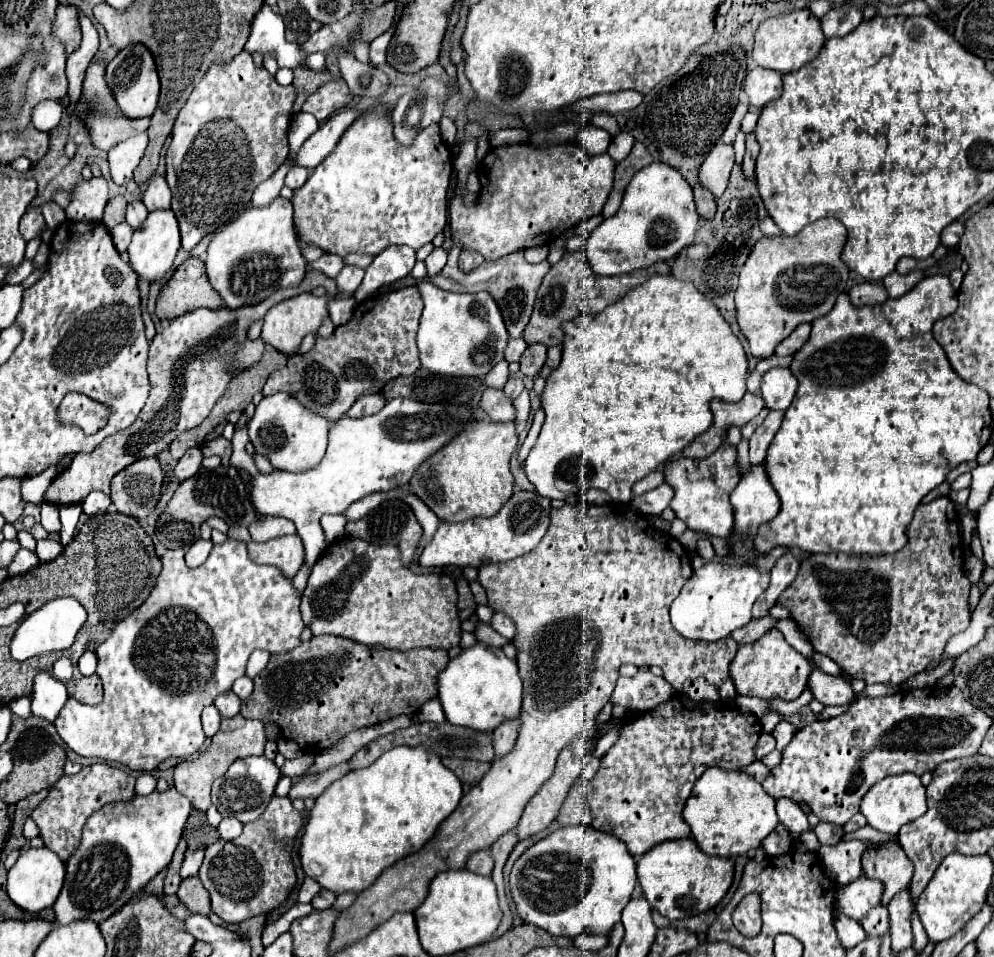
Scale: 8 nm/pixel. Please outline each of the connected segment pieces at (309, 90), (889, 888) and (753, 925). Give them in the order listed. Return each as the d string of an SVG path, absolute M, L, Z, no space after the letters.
M298 68L293 70L294 79L292 85L294 85L297 96L293 105L293 113L298 114L302 110L302 105L306 99L316 92L316 90L332 79L331 74L325 69L321 72L314 72L310 69Z
M878 843L876 849L868 849L862 855L864 873L872 879L880 879L884 883L884 897L882 903L888 905L888 899L910 885L914 865L904 853L904 849L896 843Z
M748 893L734 909L736 915L736 927L740 929L742 935L754 937L760 933L760 895L758 893Z

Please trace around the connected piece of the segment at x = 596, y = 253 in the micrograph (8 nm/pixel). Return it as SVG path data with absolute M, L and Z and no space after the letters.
M650 163L644 169L640 169L632 181L628 183L624 197L622 197L622 205L618 209L616 215L612 215L610 219L604 219L586 239L584 249L588 253L588 261L594 269L594 273L598 275L620 275L620 273L628 273L634 269L646 269L658 261L668 261L674 255L678 255L684 247L688 247L694 241L694 233L696 233L696 223L698 223L698 213L694 207L694 199L692 199L692 187L684 181L682 173L676 171L676 167L668 165L668 163Z

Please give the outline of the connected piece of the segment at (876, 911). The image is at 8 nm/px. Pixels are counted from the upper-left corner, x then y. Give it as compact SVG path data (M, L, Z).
M878 905L874 907L862 921L860 925L864 927L864 931L872 937L882 937L886 935L886 931L890 929L890 915L888 915L888 909L884 905Z

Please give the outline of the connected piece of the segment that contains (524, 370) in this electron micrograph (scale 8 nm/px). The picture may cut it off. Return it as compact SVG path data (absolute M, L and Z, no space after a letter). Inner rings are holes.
M542 343L528 345L528 349L520 357L520 373L526 377L536 377L538 371L542 369L544 361L546 361L546 345L542 345Z

